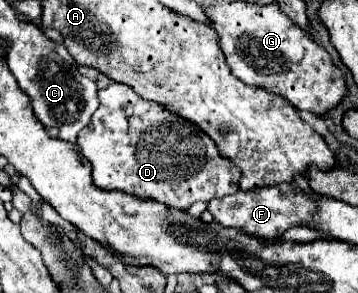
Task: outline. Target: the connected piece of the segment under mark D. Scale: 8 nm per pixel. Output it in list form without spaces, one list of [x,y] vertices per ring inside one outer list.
[[[117,82],[105,90],[99,90],[99,102],[101,104],[91,116],[91,122],[81,130],[77,140],[81,156],[89,160],[93,168],[93,182],[97,188],[121,190],[137,198],[151,198],[165,204],[167,208],[177,210],[187,210],[195,202],[209,202],[239,190],[241,170],[233,164],[233,160],[229,162],[229,158],[219,154],[215,142],[197,124],[157,102],[143,100],[133,92],[133,88]]]

